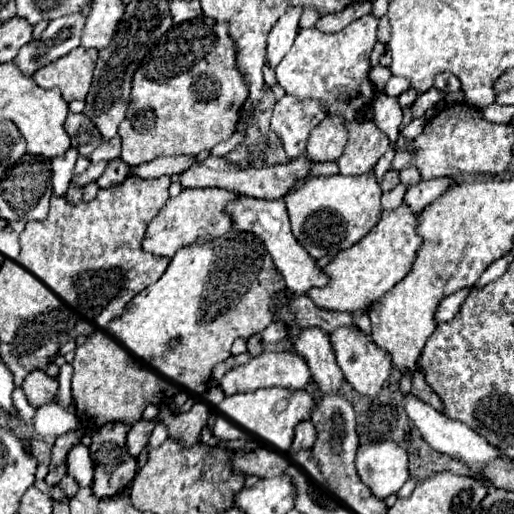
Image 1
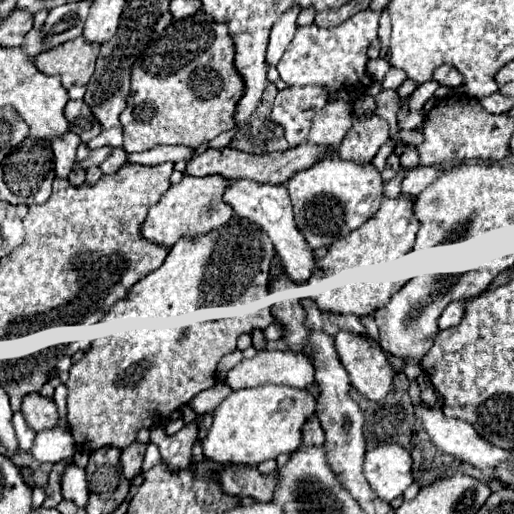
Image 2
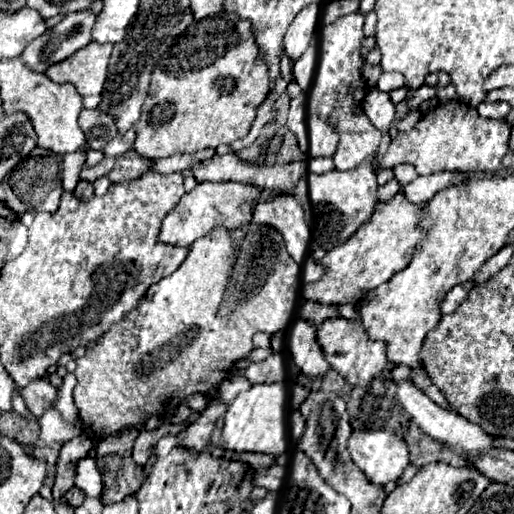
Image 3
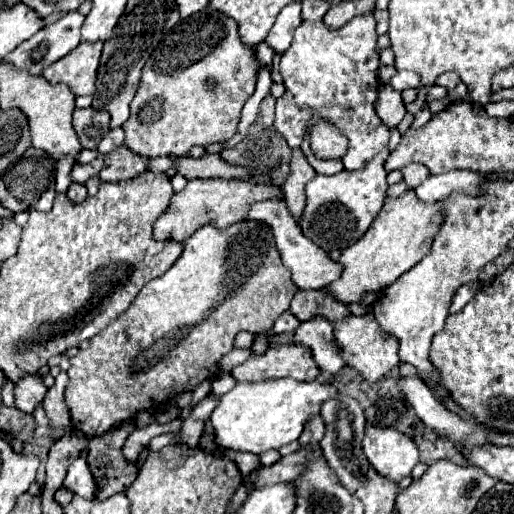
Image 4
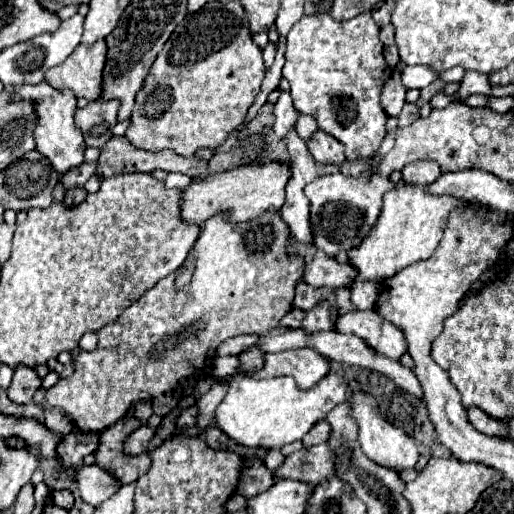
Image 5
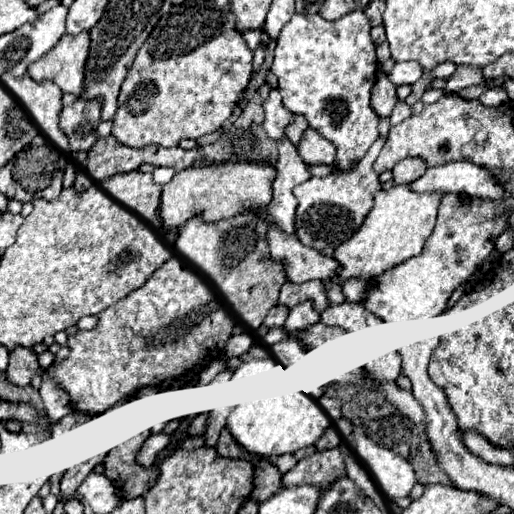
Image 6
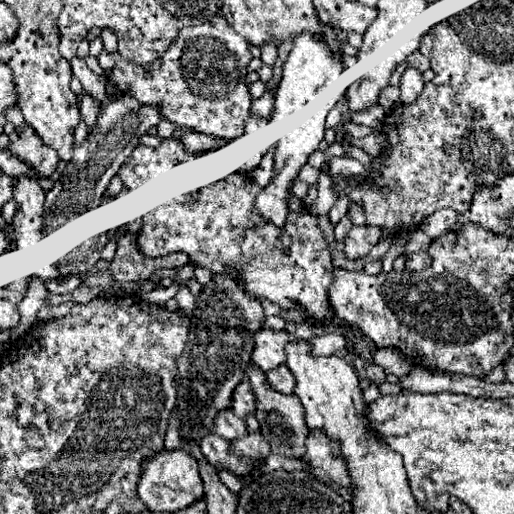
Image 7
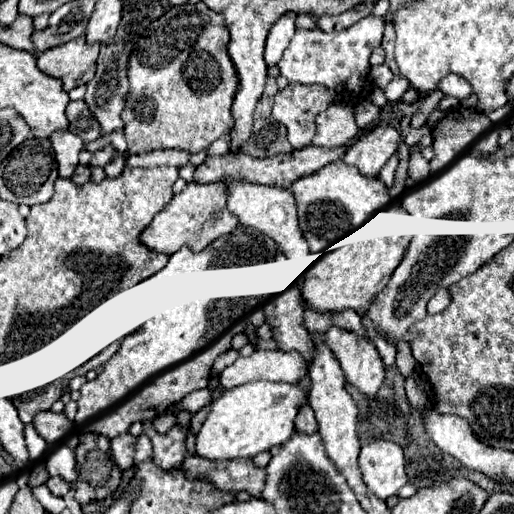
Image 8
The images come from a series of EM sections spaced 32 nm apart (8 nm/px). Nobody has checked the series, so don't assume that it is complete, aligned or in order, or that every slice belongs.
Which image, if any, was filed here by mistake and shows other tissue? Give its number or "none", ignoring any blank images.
7

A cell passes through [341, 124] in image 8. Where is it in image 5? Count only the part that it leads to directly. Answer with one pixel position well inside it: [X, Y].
[326, 150]

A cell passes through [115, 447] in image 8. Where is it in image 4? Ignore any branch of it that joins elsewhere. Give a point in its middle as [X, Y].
[141, 437]

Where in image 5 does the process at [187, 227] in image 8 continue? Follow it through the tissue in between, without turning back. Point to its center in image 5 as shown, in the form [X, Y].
[245, 193]

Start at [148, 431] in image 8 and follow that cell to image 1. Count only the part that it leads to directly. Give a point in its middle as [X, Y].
[187, 428]

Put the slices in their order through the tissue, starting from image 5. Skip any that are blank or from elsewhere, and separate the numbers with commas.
5, 6, 4, 3, 1, 2, 8

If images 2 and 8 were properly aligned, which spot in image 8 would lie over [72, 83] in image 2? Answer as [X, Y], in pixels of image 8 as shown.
[75, 84]

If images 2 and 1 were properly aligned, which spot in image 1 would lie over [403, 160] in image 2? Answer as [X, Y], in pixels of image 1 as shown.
[402, 174]

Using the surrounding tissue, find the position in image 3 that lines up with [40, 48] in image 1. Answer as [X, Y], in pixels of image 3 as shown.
[51, 42]

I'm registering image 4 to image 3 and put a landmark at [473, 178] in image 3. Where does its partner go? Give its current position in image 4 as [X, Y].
[481, 178]

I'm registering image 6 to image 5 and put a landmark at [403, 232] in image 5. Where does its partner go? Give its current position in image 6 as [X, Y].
[393, 229]

